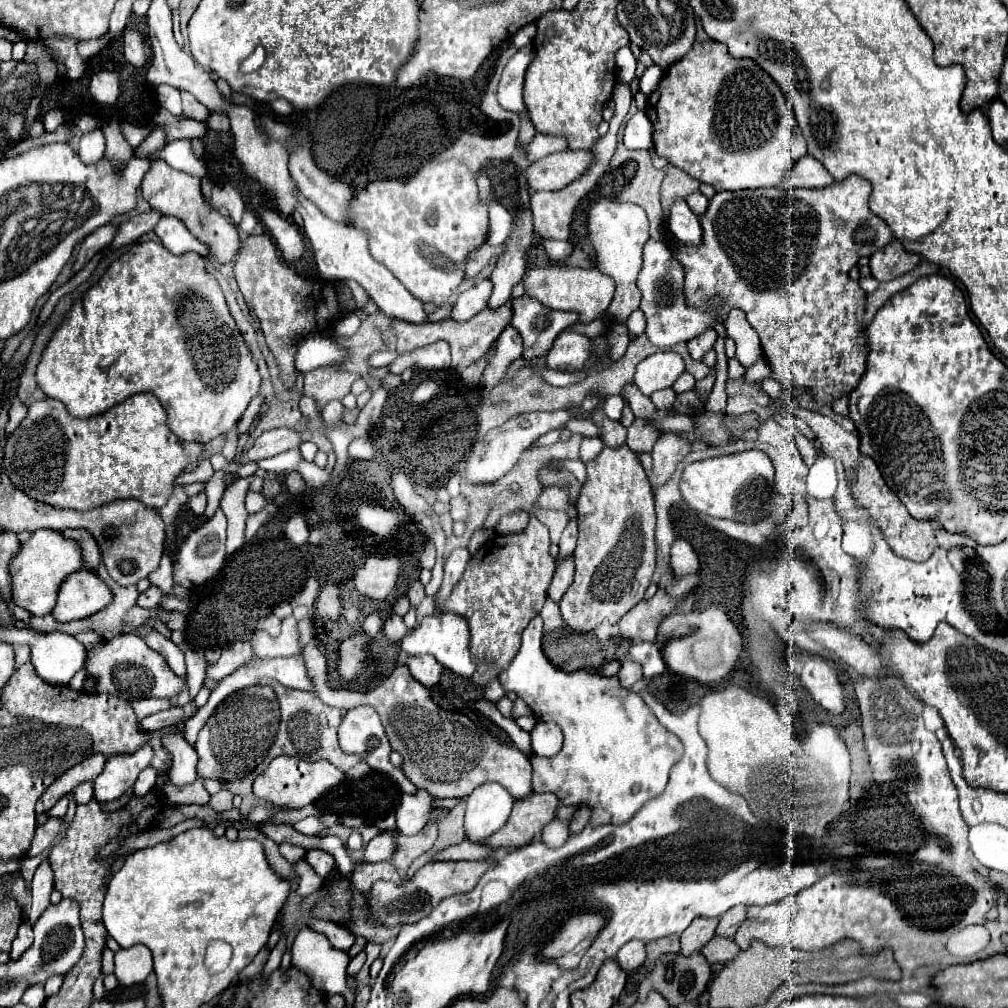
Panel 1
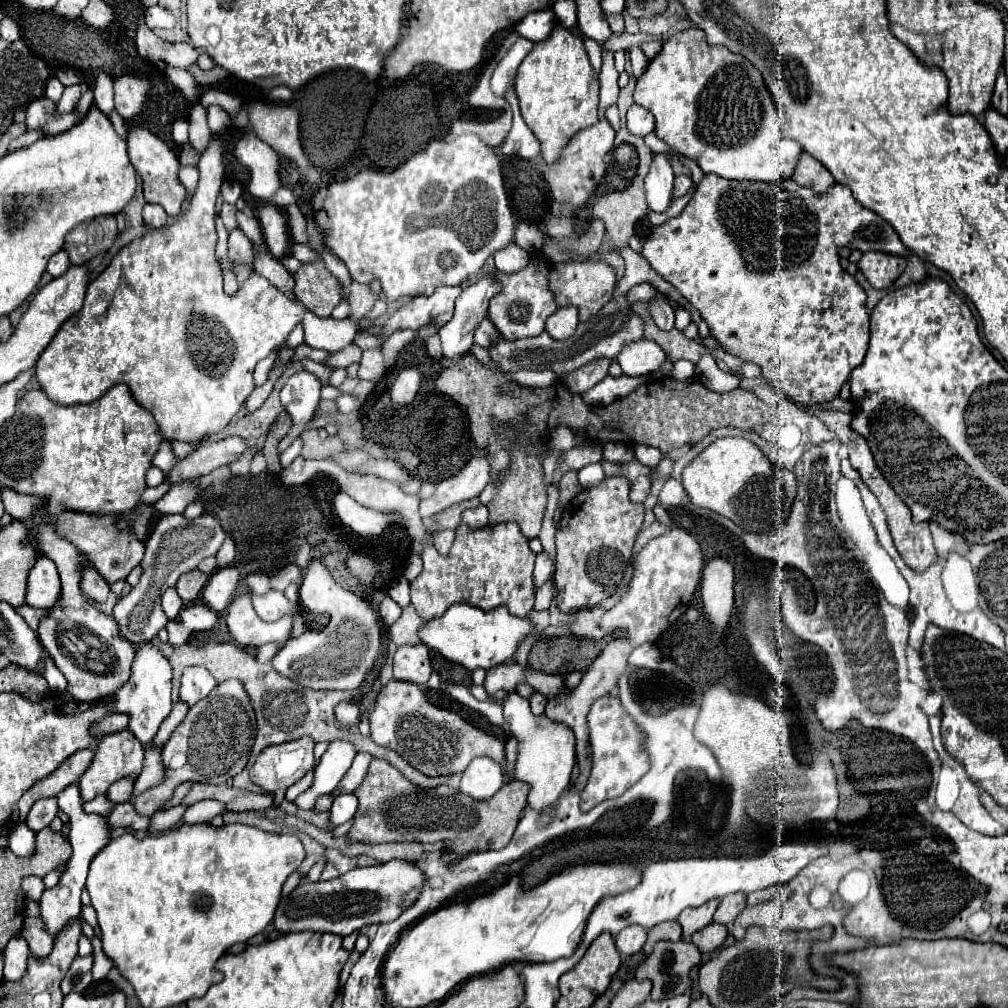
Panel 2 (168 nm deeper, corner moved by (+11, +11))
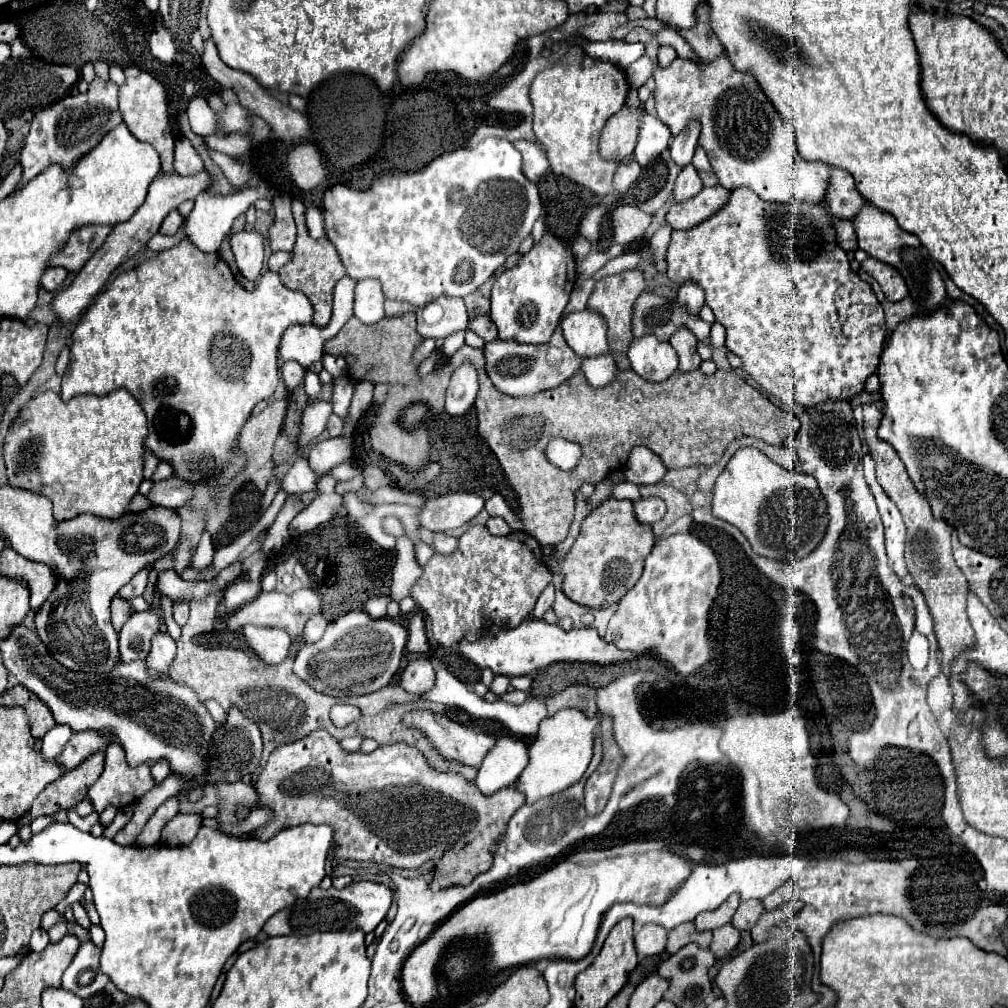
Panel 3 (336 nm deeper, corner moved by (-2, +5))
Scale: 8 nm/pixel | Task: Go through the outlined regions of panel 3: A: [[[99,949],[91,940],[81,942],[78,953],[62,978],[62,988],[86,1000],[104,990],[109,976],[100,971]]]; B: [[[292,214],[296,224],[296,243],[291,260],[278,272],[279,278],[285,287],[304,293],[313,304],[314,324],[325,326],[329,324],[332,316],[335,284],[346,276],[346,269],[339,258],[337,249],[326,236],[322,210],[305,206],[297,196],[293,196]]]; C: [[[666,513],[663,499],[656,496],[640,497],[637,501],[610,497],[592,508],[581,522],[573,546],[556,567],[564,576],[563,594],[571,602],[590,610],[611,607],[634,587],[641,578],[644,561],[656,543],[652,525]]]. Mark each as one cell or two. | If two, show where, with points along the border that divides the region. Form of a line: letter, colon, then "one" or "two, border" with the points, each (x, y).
A: one
B: two, border (306, 206), (305, 223), (308, 232), (314, 237), (325, 236)
C: two, border (634, 502), (634, 515), (641, 522), (651, 526)

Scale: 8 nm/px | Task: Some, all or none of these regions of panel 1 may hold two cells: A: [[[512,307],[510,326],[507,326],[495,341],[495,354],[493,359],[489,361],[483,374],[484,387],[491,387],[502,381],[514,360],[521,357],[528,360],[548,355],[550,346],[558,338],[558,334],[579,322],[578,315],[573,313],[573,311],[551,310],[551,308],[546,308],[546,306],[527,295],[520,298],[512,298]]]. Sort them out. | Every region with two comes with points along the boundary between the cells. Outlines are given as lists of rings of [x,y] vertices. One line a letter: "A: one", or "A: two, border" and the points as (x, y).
A: two, border (510, 324), (521, 337), (523, 356)

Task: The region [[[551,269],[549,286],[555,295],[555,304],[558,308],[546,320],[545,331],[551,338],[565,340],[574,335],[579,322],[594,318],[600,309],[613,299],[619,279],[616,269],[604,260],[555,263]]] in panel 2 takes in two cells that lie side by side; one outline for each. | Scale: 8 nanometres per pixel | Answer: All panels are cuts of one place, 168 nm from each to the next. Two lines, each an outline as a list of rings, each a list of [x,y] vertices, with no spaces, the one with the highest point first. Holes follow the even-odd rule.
[[[604,260],[584,262],[561,262],[552,265],[549,273],[549,286],[555,295],[555,304],[558,307],[572,305],[579,311],[579,322],[585,322],[594,318],[600,309],[611,301],[619,283],[614,267]]]
[[[567,305],[567,307],[558,307],[555,313],[548,317],[545,331],[551,335],[551,338],[565,340],[574,335],[578,325],[579,311],[577,307]]]

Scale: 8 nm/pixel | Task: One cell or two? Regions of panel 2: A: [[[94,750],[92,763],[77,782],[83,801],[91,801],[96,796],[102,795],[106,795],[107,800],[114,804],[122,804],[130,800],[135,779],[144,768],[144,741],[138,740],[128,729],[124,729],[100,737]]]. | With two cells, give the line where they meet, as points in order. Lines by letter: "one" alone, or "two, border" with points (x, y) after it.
A: two, border (134, 779), (125, 777), (117, 780), (105, 791), (105, 794)

